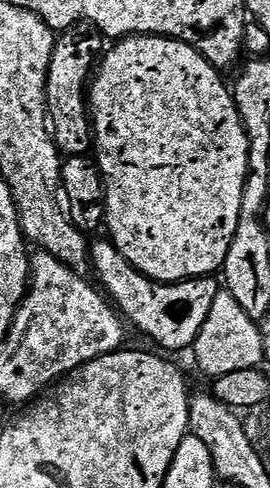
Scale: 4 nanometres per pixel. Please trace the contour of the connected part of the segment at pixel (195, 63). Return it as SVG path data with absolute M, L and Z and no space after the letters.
M134 35L118 40L114 45L117 46L113 50L110 48L104 54L87 93L95 138L95 160L97 168L105 179L105 225L107 230L109 229L108 236L118 253L126 257L133 268L138 269L152 281L172 283L216 274L224 266L227 251L241 222L243 191L249 174L249 133L245 130L245 123L237 110L237 103L233 99L230 86L228 84L225 86L221 82L222 74L198 49L182 41L176 41L174 37Z

